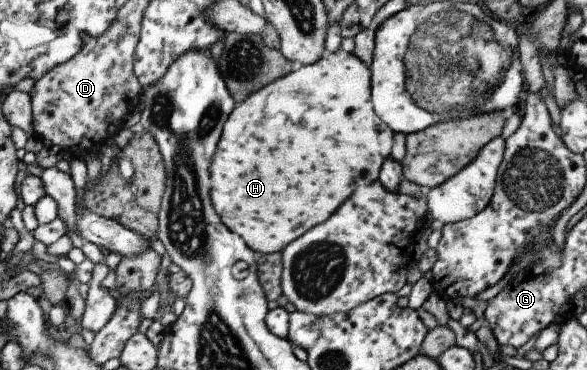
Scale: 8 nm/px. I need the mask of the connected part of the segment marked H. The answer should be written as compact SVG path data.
M340 47L332 53L324 49L318 61L303 65L296 71L291 71L284 77L267 83L238 103L226 118L209 163L208 195L211 206L215 209L222 224L232 233L236 233L256 256L281 252L286 245L295 241L300 235L326 221L330 213L334 213L334 210L354 191L355 187L366 185L377 179L381 163L385 157L390 156L393 131L376 117L371 106L370 76L369 67L352 52L346 52Z

